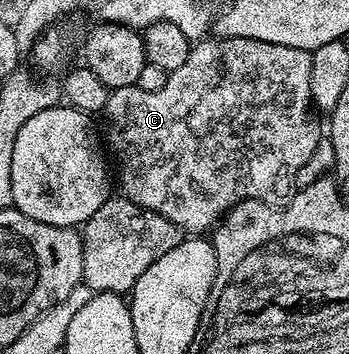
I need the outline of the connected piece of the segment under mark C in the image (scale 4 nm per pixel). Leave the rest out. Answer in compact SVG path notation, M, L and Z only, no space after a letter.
M215 38L201 40L190 49L187 60L179 64L179 68L169 71L167 84L159 88L159 92L143 92L137 85L119 88L110 93L105 102L103 117L105 117L105 138L117 157L117 174L121 177L120 193L130 198L135 204L147 208L151 212L159 212L171 224L175 224L190 235L197 236L210 228L216 227L219 219L226 214L231 207L240 202L246 202L254 198L260 202L281 204L294 193L297 173L307 160L311 160L311 152L319 144L323 137L323 130L309 119L311 111L311 64L313 55L310 51L299 48L283 48L283 44L267 44L256 42L250 38Z

